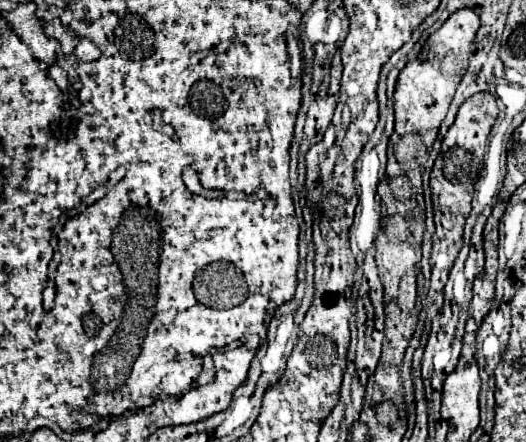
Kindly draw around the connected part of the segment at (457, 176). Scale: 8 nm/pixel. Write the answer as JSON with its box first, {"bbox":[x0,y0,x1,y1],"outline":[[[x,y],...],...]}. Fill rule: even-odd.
{"bbox":[431,92,497,240],"outline":[[[479,92],[461,104],[453,126],[445,134],[441,144],[441,154],[435,160],[431,172],[431,194],[433,194],[433,210],[437,226],[433,240],[463,240],[465,224],[459,224],[459,220],[467,220],[471,212],[473,186],[477,182],[479,168],[483,164],[487,136],[495,118],[497,118],[495,96],[491,92]],[[439,220],[443,220],[443,224],[439,224]]]}

